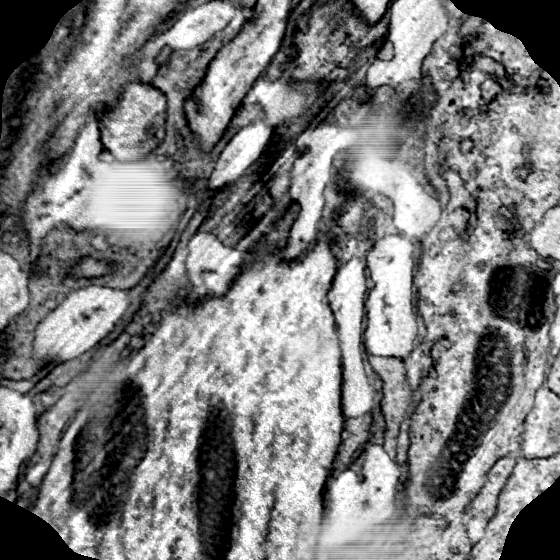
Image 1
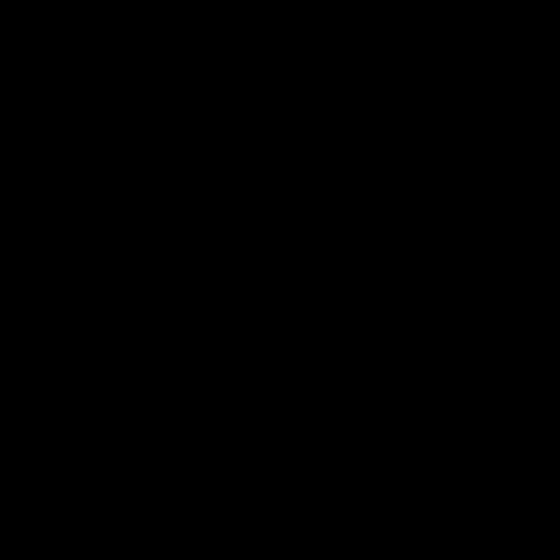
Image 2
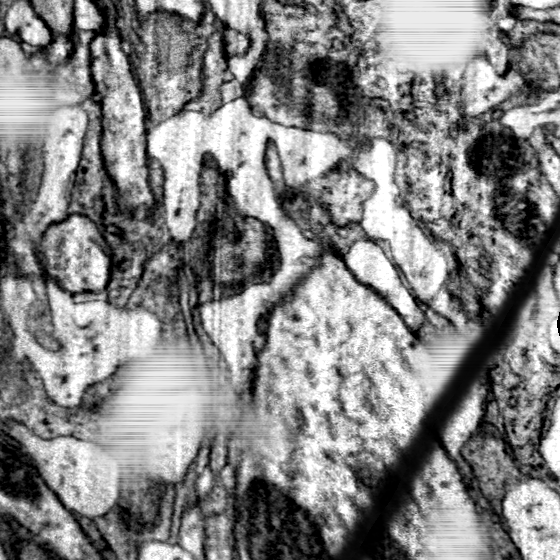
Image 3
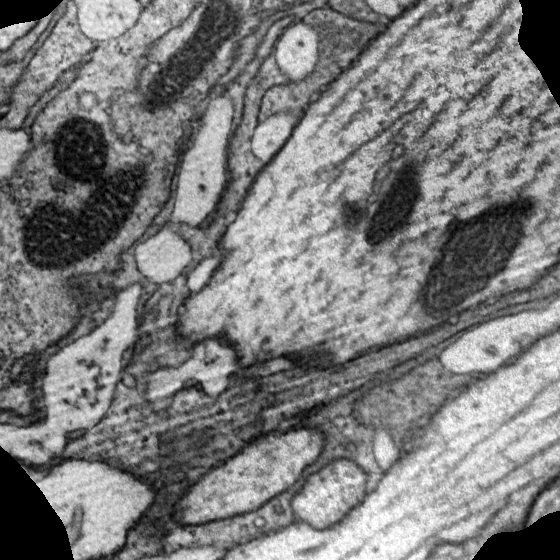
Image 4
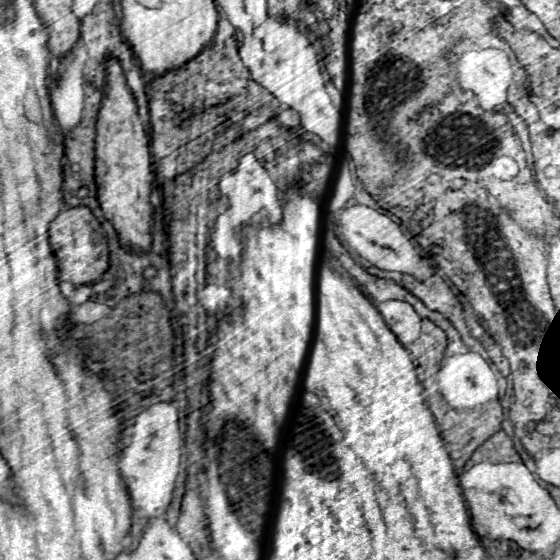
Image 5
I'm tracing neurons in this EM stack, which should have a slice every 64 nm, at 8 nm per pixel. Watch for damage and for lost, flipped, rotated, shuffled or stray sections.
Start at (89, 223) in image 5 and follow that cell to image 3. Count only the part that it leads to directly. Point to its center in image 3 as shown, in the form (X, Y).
(73, 255)

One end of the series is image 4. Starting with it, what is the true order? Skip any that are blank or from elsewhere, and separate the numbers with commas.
4, 5, 1, 3

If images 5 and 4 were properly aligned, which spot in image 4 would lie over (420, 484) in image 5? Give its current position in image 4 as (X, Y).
(409, 51)

